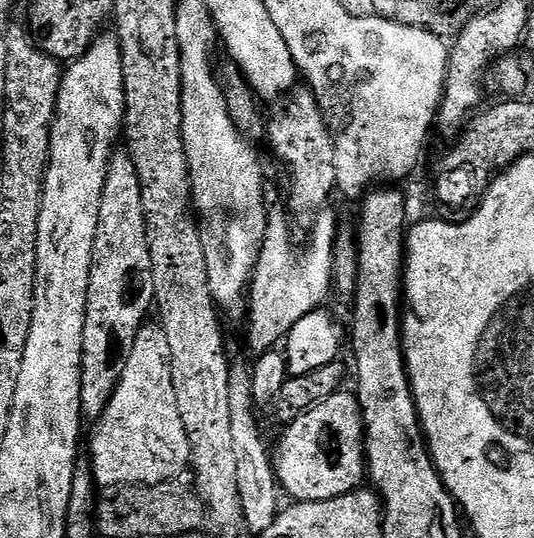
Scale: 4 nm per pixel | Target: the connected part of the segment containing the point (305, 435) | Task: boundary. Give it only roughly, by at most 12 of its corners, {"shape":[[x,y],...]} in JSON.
{"shape":[[339,390],[285,425],[281,491],[320,502],[368,476],[362,407]]}

